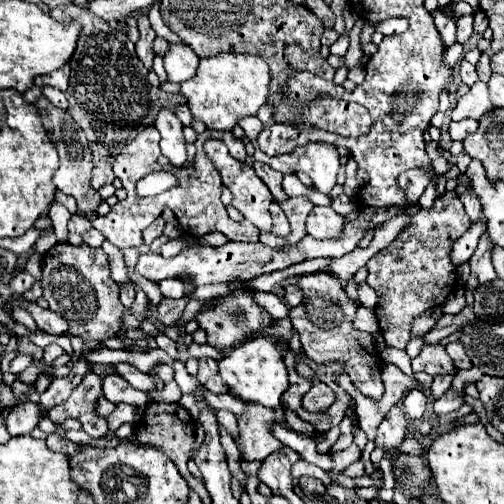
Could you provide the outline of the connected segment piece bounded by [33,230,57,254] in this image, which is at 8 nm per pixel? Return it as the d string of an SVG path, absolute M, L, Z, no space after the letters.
M49 230L49 234L41 236L41 238L35 242L33 248L35 248L39 254L45 254L45 252L49 252L49 248L53 248L53 244L57 244L57 238L55 238L53 230Z

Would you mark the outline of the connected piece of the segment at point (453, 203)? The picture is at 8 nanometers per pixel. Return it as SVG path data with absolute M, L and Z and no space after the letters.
M445 192L435 198L431 208L421 208L415 216L411 216L411 222L403 228L403 232L383 252L369 260L367 282L379 296L375 314L387 346L405 348L411 338L411 324L415 316L443 304L453 292L457 274L449 260L449 252L453 242L469 228L471 220L463 210L461 200L453 192Z

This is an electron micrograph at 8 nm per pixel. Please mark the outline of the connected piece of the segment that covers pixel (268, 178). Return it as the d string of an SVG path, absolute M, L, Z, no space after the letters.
M255 162L253 168L257 170L257 176L267 184L267 188L271 190L271 194L273 194L275 200L281 202L281 200L287 200L287 198L289 198L289 196L283 192L283 188L281 188L281 174L279 174L279 172L271 170L269 166L265 166L265 164L261 164L261 162Z

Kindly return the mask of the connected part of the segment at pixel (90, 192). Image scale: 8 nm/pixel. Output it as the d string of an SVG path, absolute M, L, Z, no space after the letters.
M41 96L37 102L37 112L43 116L43 124L45 128L49 130L49 138L51 142L57 146L59 150L59 158L61 158L61 166L57 168L55 176L53 176L53 182L55 186L65 192L65 194L71 194L75 200L77 200L77 206L79 206L79 214L83 216L89 216L93 218L97 214L97 206L101 204L101 198L97 194L97 190L91 188L91 168L93 168L93 162L91 162L91 150L89 150L89 144L87 144L87 138L83 134L83 130L77 126L77 122L69 116L67 110L61 110L57 106L53 106L45 96Z

